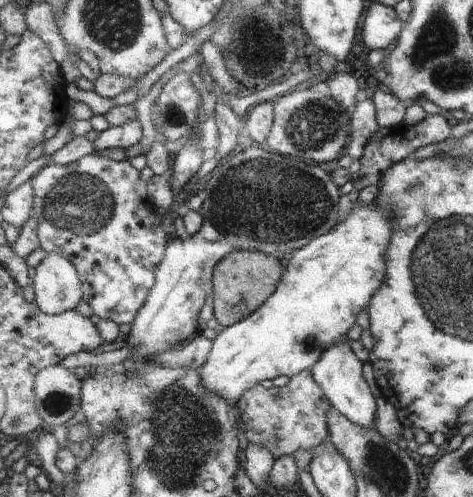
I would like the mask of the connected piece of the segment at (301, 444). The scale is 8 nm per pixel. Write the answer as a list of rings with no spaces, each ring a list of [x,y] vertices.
[[[311,369],[292,377],[281,388],[267,390],[258,385],[247,390],[238,401],[238,408],[242,412],[243,441],[267,448],[276,460],[294,458],[299,450],[313,452],[331,438],[328,420],[332,405],[322,387],[314,380]]]

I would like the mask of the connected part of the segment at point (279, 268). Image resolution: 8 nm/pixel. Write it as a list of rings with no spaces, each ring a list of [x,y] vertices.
[[[234,251],[215,270],[213,279],[214,317],[222,328],[231,327],[251,317],[275,293],[285,277],[285,261],[260,251]]]

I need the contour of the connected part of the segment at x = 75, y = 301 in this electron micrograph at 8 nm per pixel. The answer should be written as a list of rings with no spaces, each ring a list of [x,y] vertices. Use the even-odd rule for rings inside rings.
[[[49,252],[36,268],[33,278],[35,304],[46,314],[70,312],[83,300],[83,282],[74,264],[64,255]]]

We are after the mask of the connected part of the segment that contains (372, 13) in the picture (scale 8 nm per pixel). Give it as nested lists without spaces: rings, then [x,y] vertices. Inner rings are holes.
[[[375,1],[368,8],[362,27],[362,38],[370,50],[385,50],[399,40],[404,23],[393,7]]]

